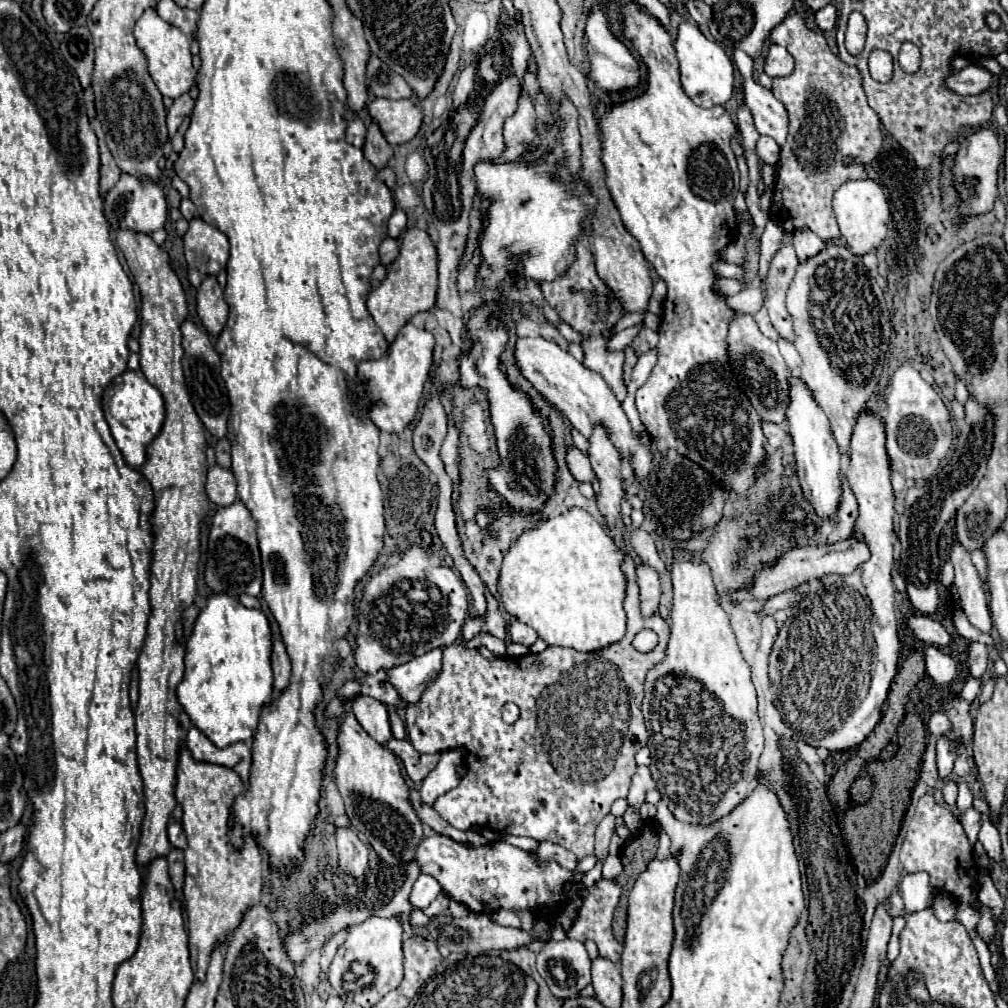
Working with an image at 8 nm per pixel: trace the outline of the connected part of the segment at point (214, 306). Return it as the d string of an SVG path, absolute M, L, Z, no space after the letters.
M207 276L197 292L197 314L209 334L221 334L229 316L229 306L223 300L223 288L217 284L215 276Z

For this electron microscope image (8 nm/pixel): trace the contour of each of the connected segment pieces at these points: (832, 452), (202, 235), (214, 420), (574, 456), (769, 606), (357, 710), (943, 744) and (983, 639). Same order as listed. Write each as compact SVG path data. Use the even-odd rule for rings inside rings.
M791 376L787 380L789 384L789 408L787 408L787 426L789 434L795 444L795 466L797 466L797 478L803 488L805 498L813 504L815 512L821 518L831 518L839 506L841 498L841 482L839 482L839 466L841 466L841 454L835 442L835 436L831 432L829 420L819 408L819 404L813 400L811 390L807 384Z
M193 218L183 242L189 268L199 270L201 274L217 274L225 268L229 260L229 240L215 226L201 218Z
M185 320L181 326L181 332L183 332L183 350L185 350L185 356L183 356L185 382L187 382L195 412L197 412L199 420L205 424L205 428L215 438L225 438L227 436L227 422L229 422L229 396L227 396L227 388L223 384L223 378L219 374L219 354L213 346L211 338L201 328L197 328L193 322Z
M569 446L567 454L565 454L565 462L567 462L567 468L569 468L569 472L575 480L591 482L595 478L593 470L591 470L591 464L589 464L589 458L579 448Z
M791 590L791 592L783 592L783 594L777 594L777 596L769 598L767 602L763 602L759 616L771 614L771 612L775 612L775 610L783 610L783 608L789 608L789 606L797 604L797 602L799 602L803 596L805 596L805 594L797 594L797 592L793 592L793 590Z
M359 696L353 704L353 714L363 726L363 730L379 744L385 744L391 734L391 724L387 716L387 706L371 696Z
M939 738L937 740L937 766L939 766L939 776L943 780L951 778L953 760L955 760L955 744L947 738Z
M957 609L953 614L953 622L956 630L962 637L971 642L980 642L986 645L993 645L996 649L999 649L999 645L995 643L991 635L982 633L973 627L961 609Z

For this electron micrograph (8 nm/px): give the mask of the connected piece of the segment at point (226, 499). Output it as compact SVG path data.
M211 466L207 472L207 496L217 506L231 506L237 500L237 482L231 470L221 466Z

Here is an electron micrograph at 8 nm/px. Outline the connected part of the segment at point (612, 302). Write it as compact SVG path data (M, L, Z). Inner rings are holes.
M587 232L579 234L579 238L575 242L575 260L567 268L567 272L563 272L553 282L543 282L541 290L545 294L545 300L557 308L559 316L573 330L577 330L583 336L583 340L581 340L583 362L581 364L587 366L587 370L599 374L607 382L607 386L611 388L615 398L619 402L623 402L627 398L627 386L623 380L625 352L623 350L609 350L607 342L609 342L609 330L615 326L615 322L619 322L625 316L625 310L623 310L621 302L615 298L615 294L609 292L611 288L595 272L593 254L589 252L589 246L587 246Z

